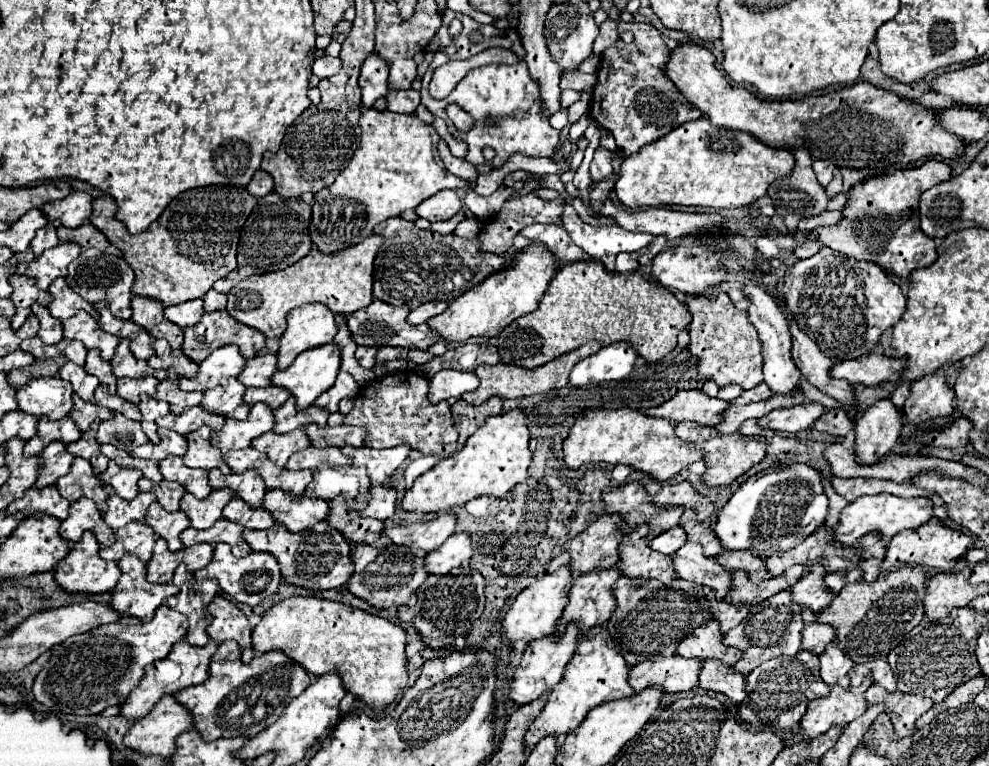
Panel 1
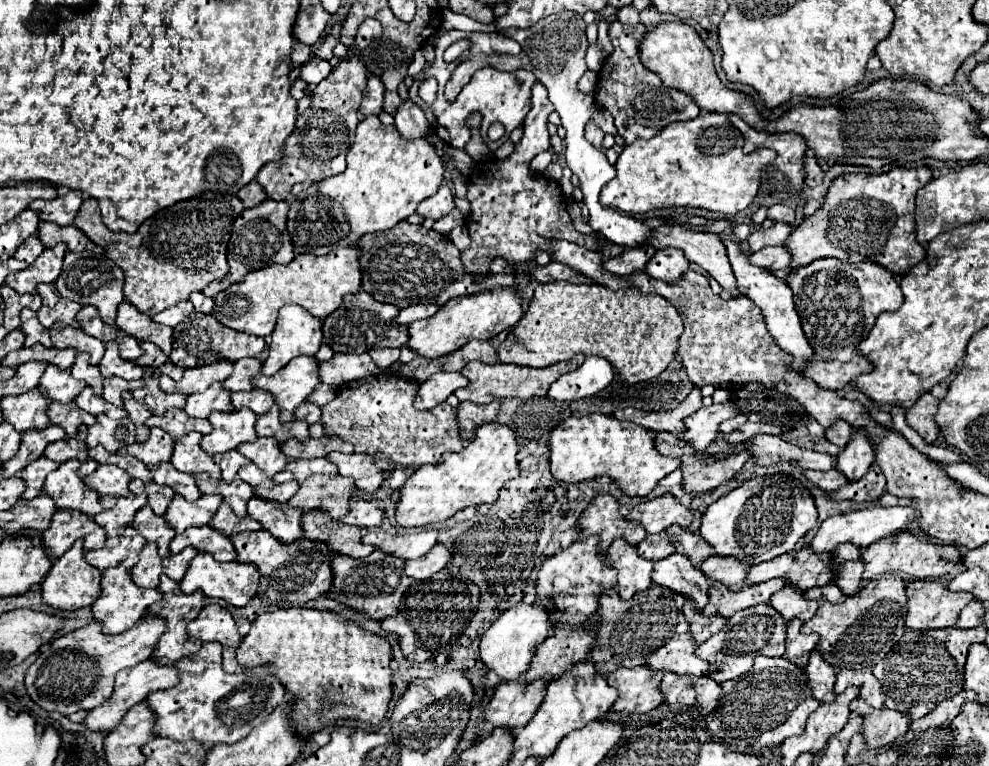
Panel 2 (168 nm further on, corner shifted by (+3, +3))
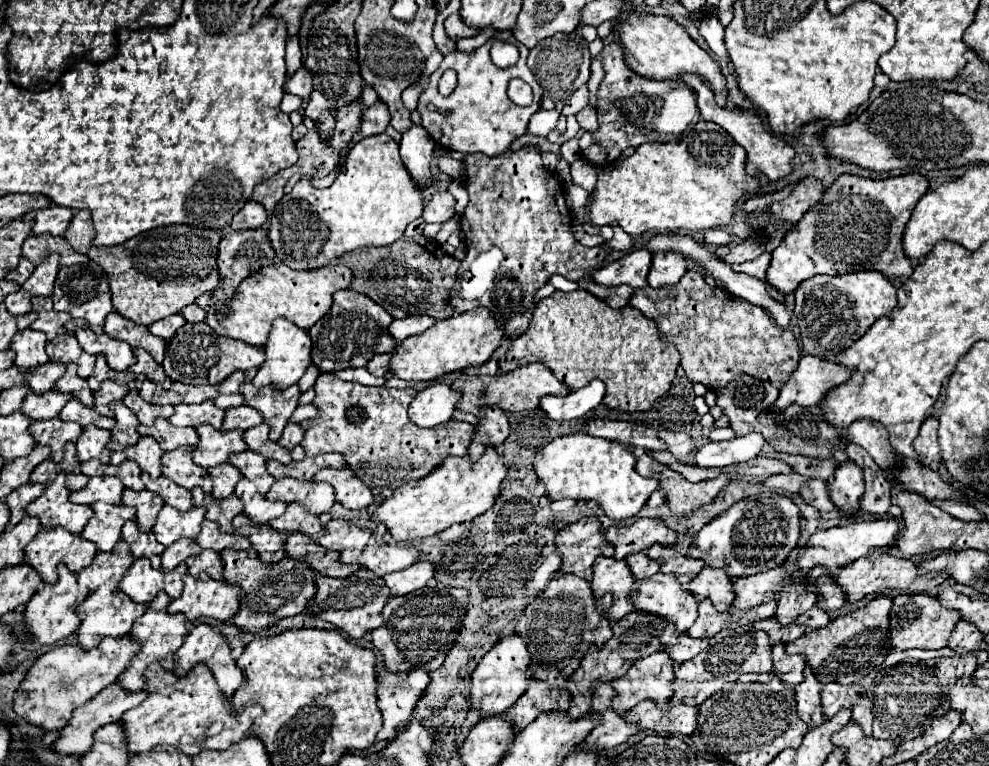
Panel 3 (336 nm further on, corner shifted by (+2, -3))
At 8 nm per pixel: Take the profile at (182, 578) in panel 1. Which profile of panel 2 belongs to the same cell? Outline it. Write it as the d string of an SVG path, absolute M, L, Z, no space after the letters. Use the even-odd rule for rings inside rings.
M164 574L160 578L158 590L164 596L172 596L172 606L160 608L154 604L150 608L152 614L166 620L166 632L158 640L158 646L154 648L152 658L158 658L160 662L174 662L174 660L180 660L182 656L198 652L202 642L198 642L194 638L186 638L188 636L186 624L196 618L196 614L202 610L204 604L208 604L208 598L202 592L194 592L190 596L182 594L178 584Z

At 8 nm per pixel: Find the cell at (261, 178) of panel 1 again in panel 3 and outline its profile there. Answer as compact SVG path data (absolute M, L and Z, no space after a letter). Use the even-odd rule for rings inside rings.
M249 200L231 220L231 228L233 230L247 230L247 228L259 228L267 222L267 210L255 202Z

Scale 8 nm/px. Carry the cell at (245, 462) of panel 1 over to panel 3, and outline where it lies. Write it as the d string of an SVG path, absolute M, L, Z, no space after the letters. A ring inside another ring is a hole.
M223 462L223 464L215 466L215 468L209 468L207 472L209 472L211 480L213 480L213 496L215 498L227 498L227 496L231 496L233 490L235 490L235 484L241 478L239 468L235 468L229 462Z

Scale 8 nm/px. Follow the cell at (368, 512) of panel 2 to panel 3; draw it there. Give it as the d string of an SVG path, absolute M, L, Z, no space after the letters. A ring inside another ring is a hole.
M333 518L327 524L325 536L319 538L319 544L329 546L333 550L347 550L347 548L363 548L369 538L373 536L371 530L361 528L359 524L345 520L345 518Z

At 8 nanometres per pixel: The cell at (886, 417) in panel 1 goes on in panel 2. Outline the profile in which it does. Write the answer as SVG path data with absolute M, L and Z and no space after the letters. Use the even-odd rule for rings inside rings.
M854 430L850 444L838 454L836 470L846 476L848 482L858 482L874 462L874 448L866 432Z

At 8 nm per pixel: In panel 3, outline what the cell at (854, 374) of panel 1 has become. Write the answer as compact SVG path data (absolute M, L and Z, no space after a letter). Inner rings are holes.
M803 354L797 370L779 390L773 410L783 410L791 402L799 406L817 406L833 388L847 382L851 374L853 368Z

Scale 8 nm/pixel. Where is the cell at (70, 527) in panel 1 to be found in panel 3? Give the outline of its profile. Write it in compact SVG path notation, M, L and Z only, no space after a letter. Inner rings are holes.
M49 528L39 532L31 546L25 548L25 562L31 564L45 582L57 580L57 564L67 564L71 572L89 566L97 554L97 544L65 528Z

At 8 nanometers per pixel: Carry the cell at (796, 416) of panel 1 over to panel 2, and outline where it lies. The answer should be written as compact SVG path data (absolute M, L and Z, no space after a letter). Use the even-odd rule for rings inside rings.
M744 422L738 430L730 432L724 436L724 442L728 444L738 444L738 442L746 442L750 438L754 438L756 434L774 434L774 436L780 436L782 434L782 426L768 426L768 424L762 424L762 422Z

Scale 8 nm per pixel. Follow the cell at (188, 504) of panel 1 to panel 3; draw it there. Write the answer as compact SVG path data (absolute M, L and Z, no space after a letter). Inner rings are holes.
M163 506L163 510L157 516L157 522L153 526L153 532L155 532L157 540L165 546L171 546L179 538L197 538L201 532L205 514L207 514L207 510L197 508L197 506L187 512L181 512L171 506Z

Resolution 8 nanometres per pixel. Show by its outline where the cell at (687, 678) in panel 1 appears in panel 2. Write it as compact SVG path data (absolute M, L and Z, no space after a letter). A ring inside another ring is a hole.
M618 668L606 676L608 684L618 690L618 700L612 706L612 714L620 722L636 714L646 714L660 706L660 680L664 672L652 674L650 668Z

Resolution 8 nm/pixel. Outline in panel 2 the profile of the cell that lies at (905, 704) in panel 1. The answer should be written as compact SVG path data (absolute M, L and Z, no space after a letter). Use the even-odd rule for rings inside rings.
M856 698L850 702L850 712L858 714L864 718L862 722L862 736L866 742L866 748L882 748L890 742L894 742L898 736L906 734L908 726L910 726L910 718L900 714L900 712L892 712L892 710L870 710L870 706Z

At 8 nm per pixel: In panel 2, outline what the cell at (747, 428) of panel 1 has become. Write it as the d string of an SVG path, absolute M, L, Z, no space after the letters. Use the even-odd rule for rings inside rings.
M738 414L736 417L722 422L722 424L719 426L719 430L724 434L729 434L734 430L737 430L742 424L744 424L744 422L747 422L747 420L748 418L746 418L746 416Z

